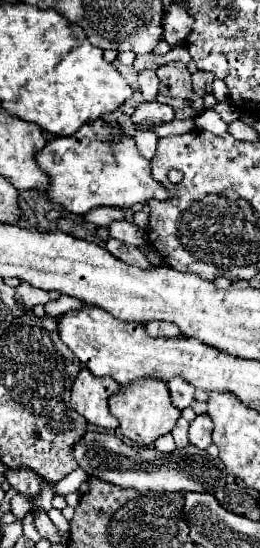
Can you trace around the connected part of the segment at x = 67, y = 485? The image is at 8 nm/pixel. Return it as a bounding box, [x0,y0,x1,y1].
[55,468,88,496]

